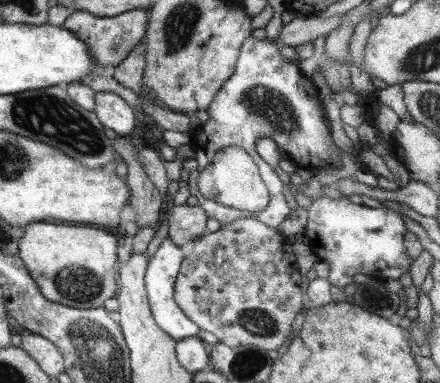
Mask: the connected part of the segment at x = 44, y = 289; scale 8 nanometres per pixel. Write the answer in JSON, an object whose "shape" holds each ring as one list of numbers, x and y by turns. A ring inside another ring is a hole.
{"shape":[[29,223,24,227,23,236,19,239,16,255,22,259,31,278,34,279,41,294,51,302,63,306,90,309,101,307,103,300,115,294,115,272,113,264,117,242,111,234,97,228,81,228,81,226,59,226,59,224]]}

